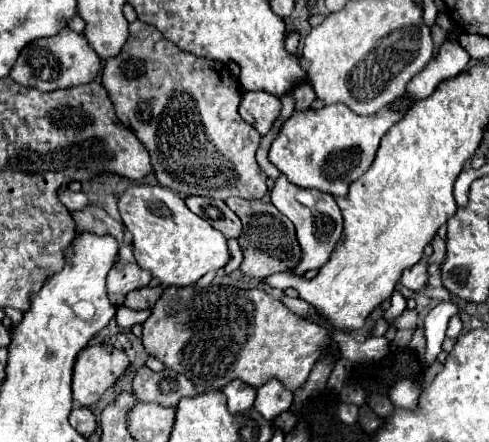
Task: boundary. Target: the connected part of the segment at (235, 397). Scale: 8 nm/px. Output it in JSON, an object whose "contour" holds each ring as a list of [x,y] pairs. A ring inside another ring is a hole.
{"contour":[[[228,382],[228,386],[224,386],[222,392],[228,398],[228,410],[232,414],[246,412],[248,408],[254,406],[254,398],[256,398],[254,386],[240,386],[240,382]]]}

